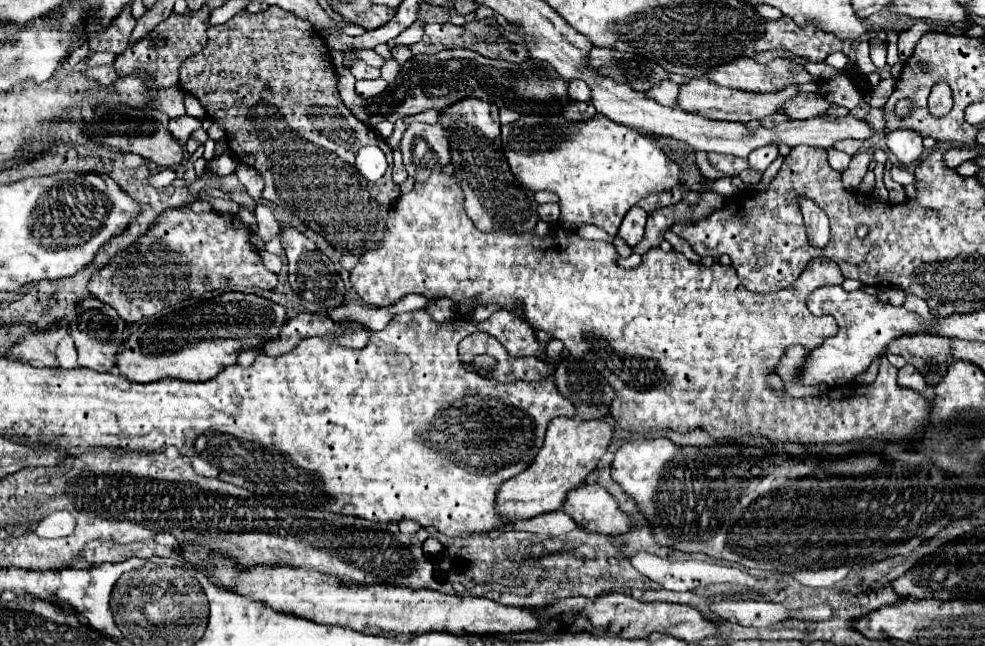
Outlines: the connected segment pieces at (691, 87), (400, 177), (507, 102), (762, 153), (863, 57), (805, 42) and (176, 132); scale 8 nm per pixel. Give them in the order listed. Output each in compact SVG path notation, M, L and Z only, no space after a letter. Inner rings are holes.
M690 79L688 83L680 85L680 93L676 99L676 107L688 113L698 113L704 115L708 119L718 119L718 121L740 121L740 123L748 123L752 119L762 119L766 115L778 113L782 111L782 105L786 101L790 101L792 97L798 95L798 85L790 85L784 91L778 93L748 93L748 91L738 91L738 89L728 89L728 87L720 87L718 83L710 81L710 79Z
M394 151L394 169L392 169L392 179L400 185L402 181L406 181L406 177L408 177L408 173L406 173L406 169L404 169L404 165L402 165L402 155L400 155L400 151Z
M446 49L434 55L426 55L426 53L412 55L402 65L398 77L386 87L386 91L370 101L356 95L354 91L356 79L346 67L338 71L340 71L338 73L340 97L344 105L352 111L352 115L362 123L370 123L372 115L384 115L386 119L396 123L396 119L404 119L408 115L416 115L426 109L442 111L466 97L478 97L482 101L498 105L500 109L502 107L520 109L524 103L530 101L550 103L554 101L554 97L568 95L568 81L562 81L556 69L552 65L546 65L546 61L528 57L522 63L512 63L512 61L488 59L470 49ZM392 105L396 105L396 109L392 109Z
M762 147L750 153L748 161L750 161L750 169L764 173L768 169L768 165L778 157L778 147Z
M860 41L858 47L856 47L856 65L858 65L858 69L860 69L864 75L870 75L870 73L876 71L874 63L870 61L868 49L870 49L870 47L868 47L868 41Z
M782 17L778 21L766 21L764 35L756 39L756 53L764 53L778 45L784 45L794 55L804 55L810 61L824 61L826 55L834 51L842 51L844 55L850 53L848 41L842 43L834 33L820 31L814 25L798 27L788 17Z
M182 115L182 117L176 117L176 119L168 121L168 131L174 135L174 139L178 139L182 143L186 143L190 139L192 131L196 131L200 127L202 127L200 119L190 117L190 115Z

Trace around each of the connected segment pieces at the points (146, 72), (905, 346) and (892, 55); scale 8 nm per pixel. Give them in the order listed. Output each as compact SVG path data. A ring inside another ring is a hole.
M204 5L198 11L186 9L182 15L172 11L166 21L162 21L158 27L154 27L140 41L130 43L128 49L116 57L116 61L114 61L116 73L118 75L138 73L138 75L150 79L150 81L146 81L146 85L150 89L176 87L178 85L178 69L180 69L182 61L196 55L206 45L206 29L210 27L208 17L210 17L210 5Z
M908 335L892 341L888 353L904 357L914 365L928 383L928 389L934 389L946 375L952 357L950 357L950 339L948 337L926 337L926 335Z
M888 31L888 43L887 43L887 64L893 66L900 62L899 52L898 52L898 37L899 34L894 31Z

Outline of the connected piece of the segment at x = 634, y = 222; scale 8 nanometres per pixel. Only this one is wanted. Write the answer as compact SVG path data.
M636 205L634 209L630 209L630 213L626 213L626 217L618 229L618 237L622 237L630 247L640 243L644 237L646 217L648 217L648 213L642 207Z

